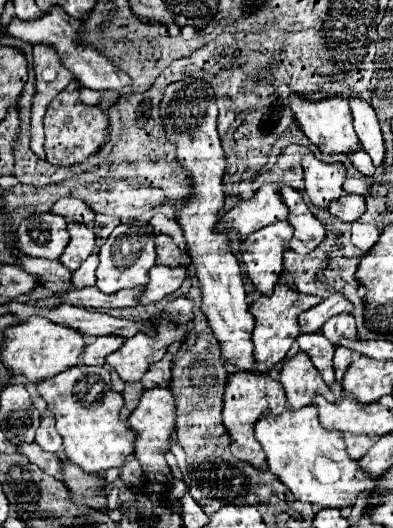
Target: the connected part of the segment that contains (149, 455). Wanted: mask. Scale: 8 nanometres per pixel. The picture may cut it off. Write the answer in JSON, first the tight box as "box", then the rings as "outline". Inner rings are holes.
{"box":[127,386,177,482],"outline":[[[163,386],[143,390],[137,408],[127,418],[127,424],[137,434],[135,456],[141,462],[145,476],[155,482],[169,482],[171,476],[169,476],[169,466],[165,462],[165,452],[169,450],[169,438],[177,426],[175,424],[175,398],[173,398],[171,390],[163,388]]]}

